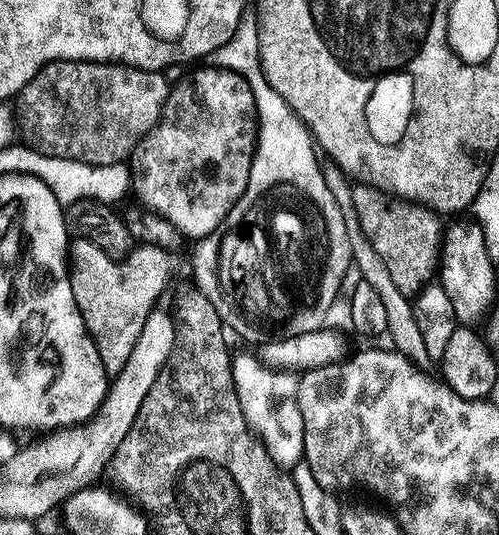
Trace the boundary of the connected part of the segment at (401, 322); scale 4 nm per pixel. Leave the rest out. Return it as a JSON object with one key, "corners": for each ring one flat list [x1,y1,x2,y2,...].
{"corners":[[334,163,323,166,325,183,329,183,329,191,333,191,333,199,337,199,337,207,341,207,341,215,345,215,345,227,349,227,349,243,351,244,351,255,354,268,359,269,359,277,371,284,373,291,381,295,381,303,385,303,385,312,389,315,388,332,395,333,395,339,399,343,406,343,406,352,411,355,424,354,425,337,421,335,421,327,415,318,415,306,412,298,406,297,397,288,397,283,389,276,389,267,385,267,385,259,377,255,373,243,365,235,361,225,361,215,357,213,357,203,353,201,354,188,346,173]]}

